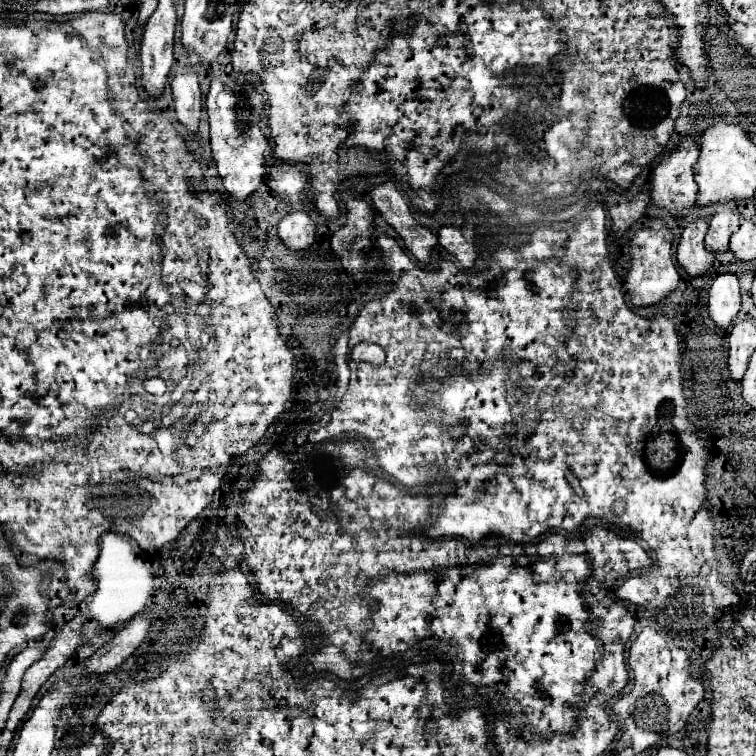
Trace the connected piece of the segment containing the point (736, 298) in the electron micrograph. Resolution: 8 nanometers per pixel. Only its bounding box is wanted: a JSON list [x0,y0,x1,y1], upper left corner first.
[708,273,740,327]

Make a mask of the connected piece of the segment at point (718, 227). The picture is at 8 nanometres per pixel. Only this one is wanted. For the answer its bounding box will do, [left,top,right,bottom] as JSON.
[706,207,740,251]

